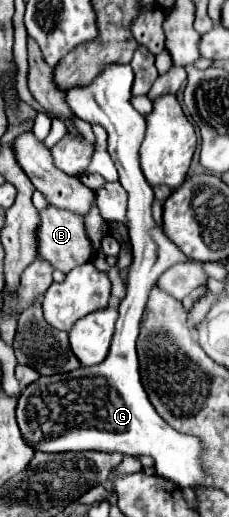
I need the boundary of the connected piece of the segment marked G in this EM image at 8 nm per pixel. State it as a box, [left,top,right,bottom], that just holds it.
[17,64,213,488]

